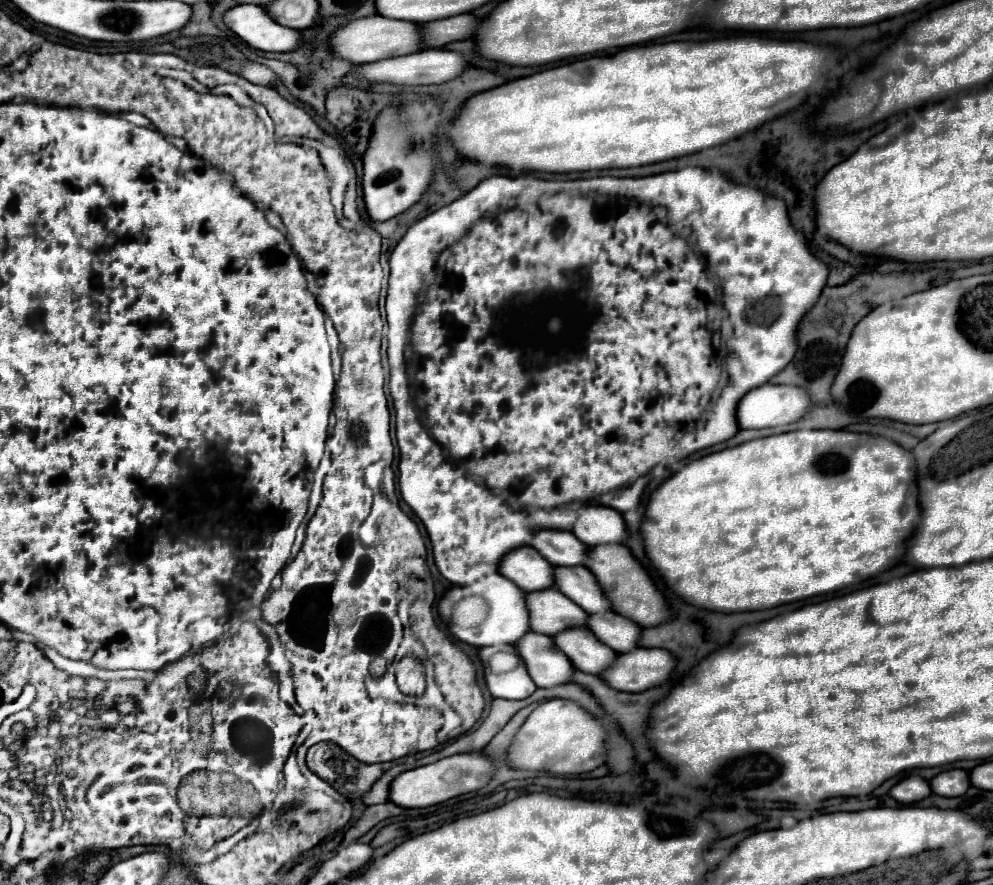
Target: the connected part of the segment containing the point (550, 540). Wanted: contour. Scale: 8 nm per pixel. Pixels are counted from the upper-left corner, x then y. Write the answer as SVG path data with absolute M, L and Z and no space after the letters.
M540 532L532 546L552 566L584 566L584 544L572 532Z

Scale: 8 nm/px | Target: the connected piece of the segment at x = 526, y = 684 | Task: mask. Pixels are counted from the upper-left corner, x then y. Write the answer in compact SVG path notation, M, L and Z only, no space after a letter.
M518 664L514 670L504 672L504 674L492 674L488 668L484 668L484 670L486 670L484 678L492 678L494 680L494 694L492 694L492 698L524 700L536 690L536 684L528 676L524 664Z

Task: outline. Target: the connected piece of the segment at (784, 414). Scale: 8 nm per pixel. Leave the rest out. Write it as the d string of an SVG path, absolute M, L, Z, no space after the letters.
M762 384L744 394L736 406L740 428L770 428L796 422L810 408L808 394L796 386Z

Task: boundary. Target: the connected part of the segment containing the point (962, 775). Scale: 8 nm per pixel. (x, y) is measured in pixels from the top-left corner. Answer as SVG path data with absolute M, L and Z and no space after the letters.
M946 770L940 772L938 776L932 778L930 788L934 794L938 796L946 796L946 798L954 798L954 796L964 796L966 790L970 788L970 776L966 770Z

